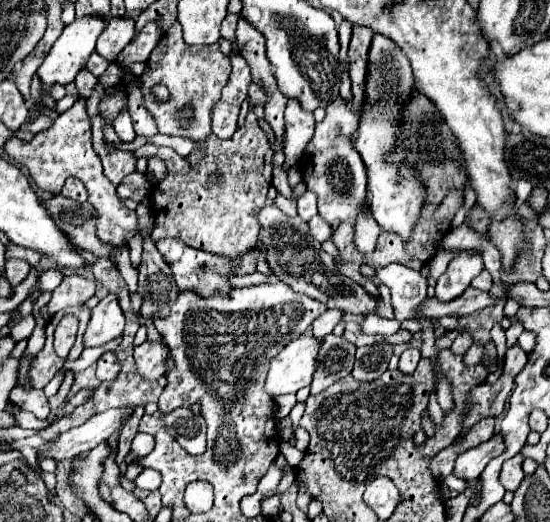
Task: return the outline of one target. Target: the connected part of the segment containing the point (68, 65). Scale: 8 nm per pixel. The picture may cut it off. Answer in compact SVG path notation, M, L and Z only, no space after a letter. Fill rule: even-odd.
M76 17L70 25L64 27L62 35L58 37L58 41L52 45L50 53L46 55L44 63L38 67L38 75L44 83L44 89L48 91L52 83L72 83L76 73L86 65L86 61L90 59L90 55L96 49L96 39L102 33L102 29L108 25L108 21L104 21L104 17Z

